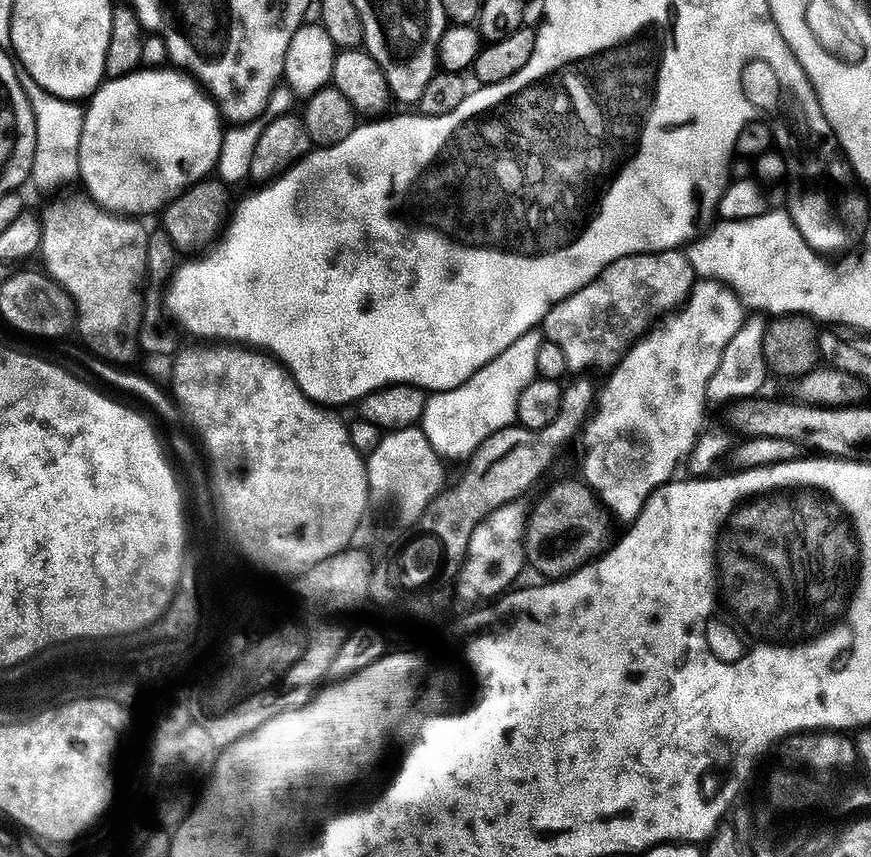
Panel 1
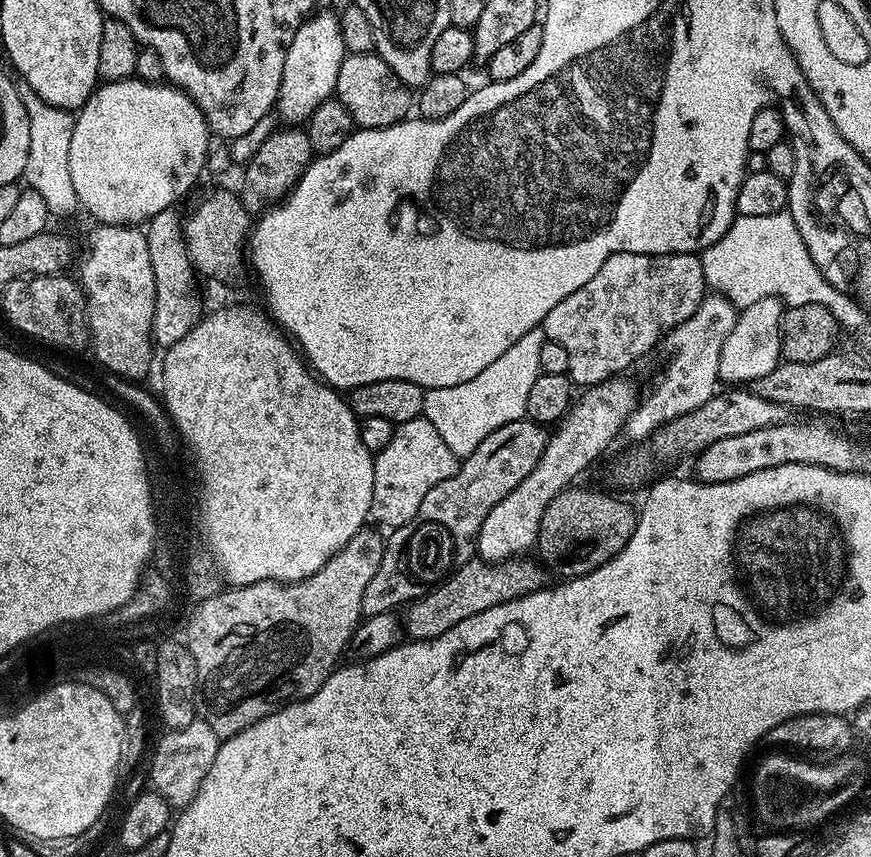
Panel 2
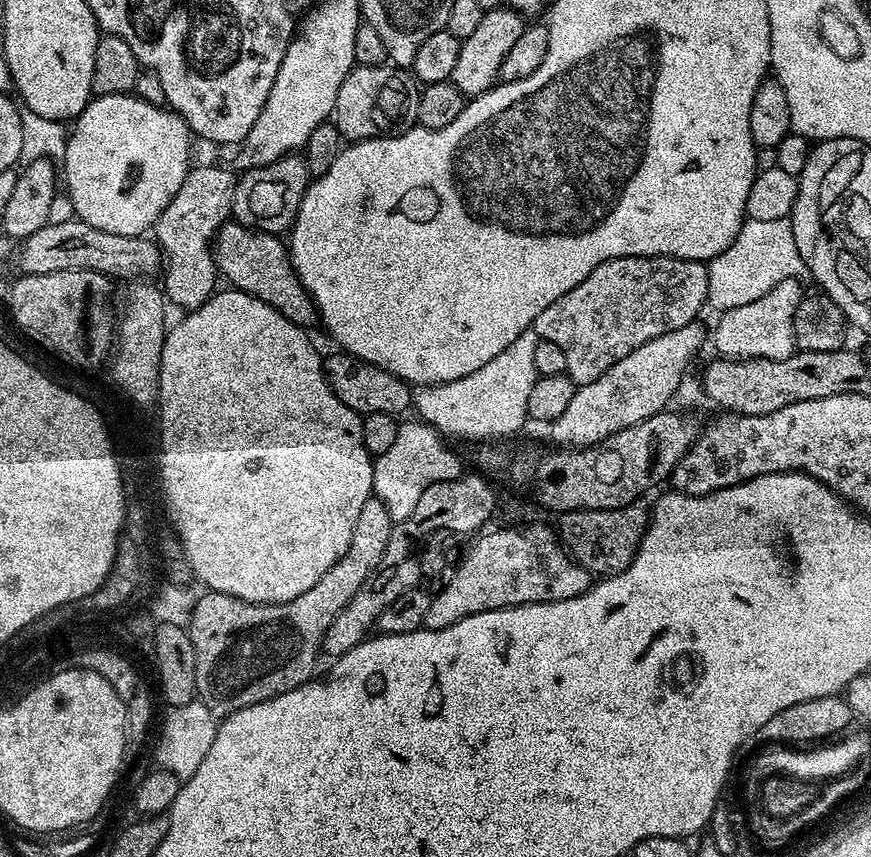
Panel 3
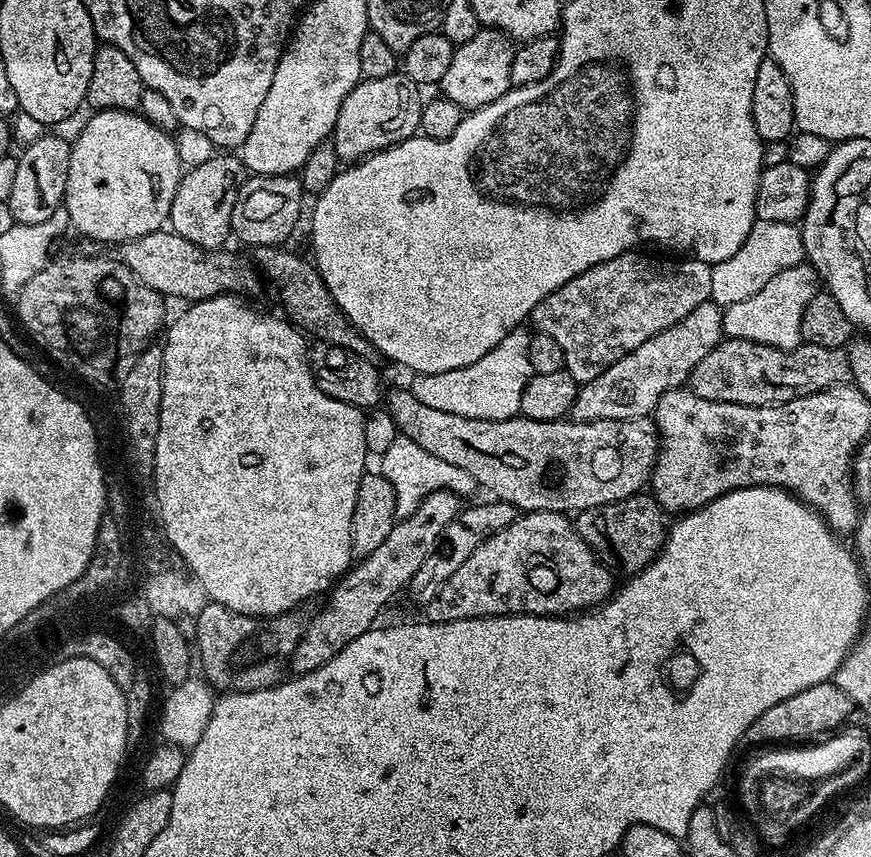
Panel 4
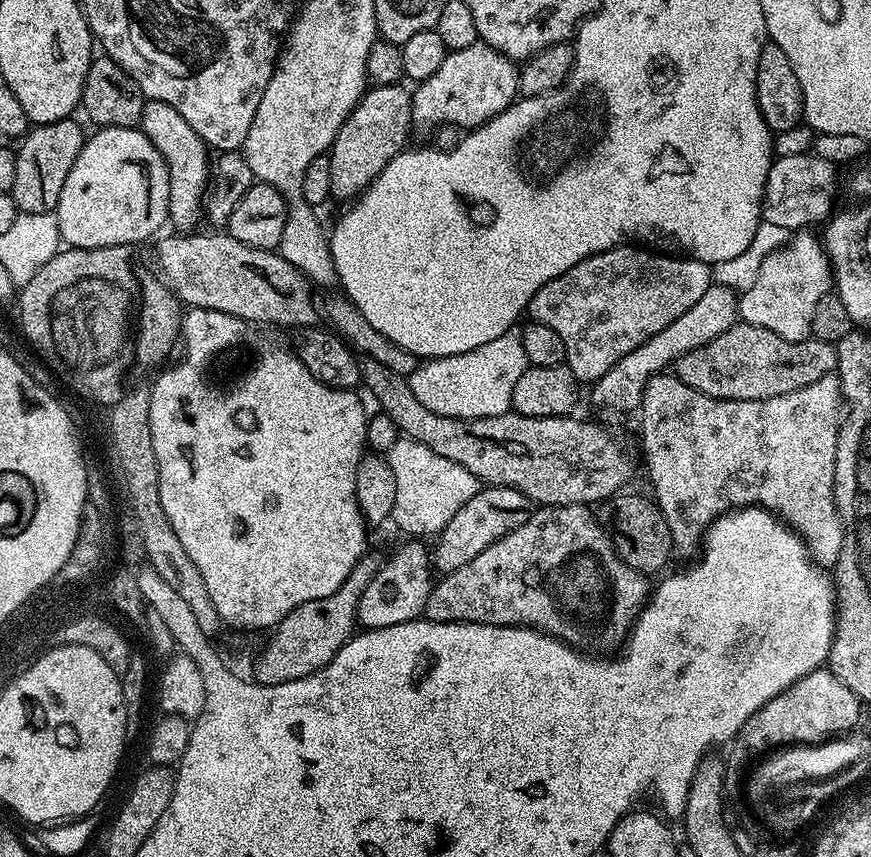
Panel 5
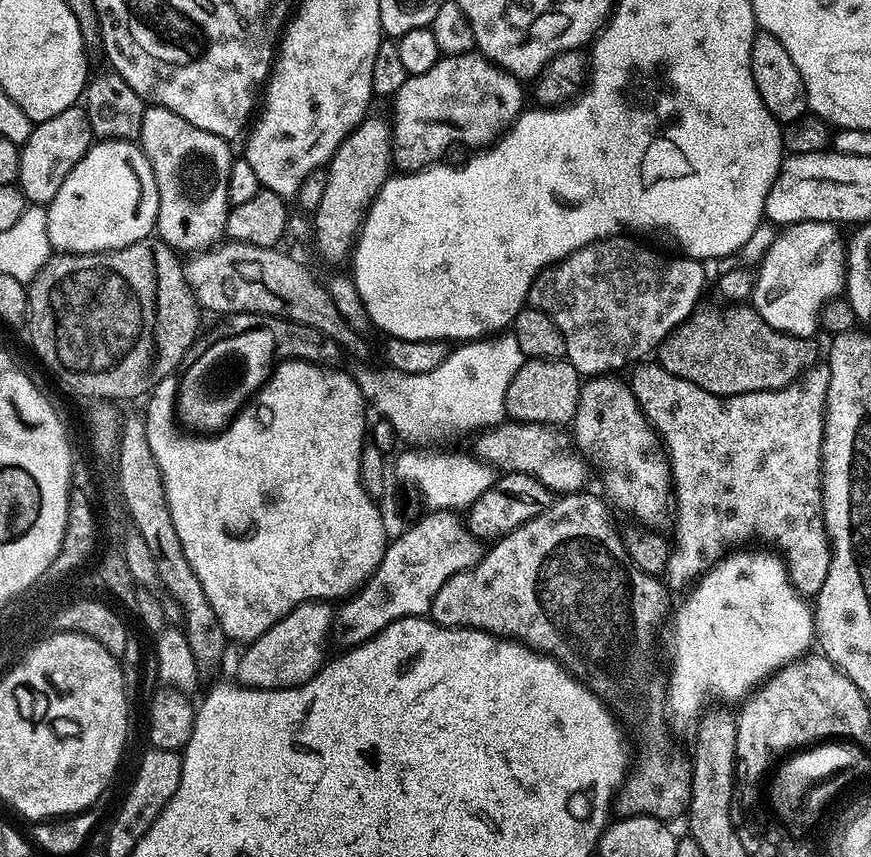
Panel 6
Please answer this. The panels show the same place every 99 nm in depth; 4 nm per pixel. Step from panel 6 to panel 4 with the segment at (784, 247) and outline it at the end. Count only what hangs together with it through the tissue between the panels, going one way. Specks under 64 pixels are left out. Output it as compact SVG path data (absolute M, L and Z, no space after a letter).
M805 262L790 266L774 274L774 278L770 278L770 282L766 282L758 294L742 298L742 302L734 302L724 308L724 335L733 340L756 341L775 348L796 348L802 342L802 312L817 291L818 277L811 264Z

